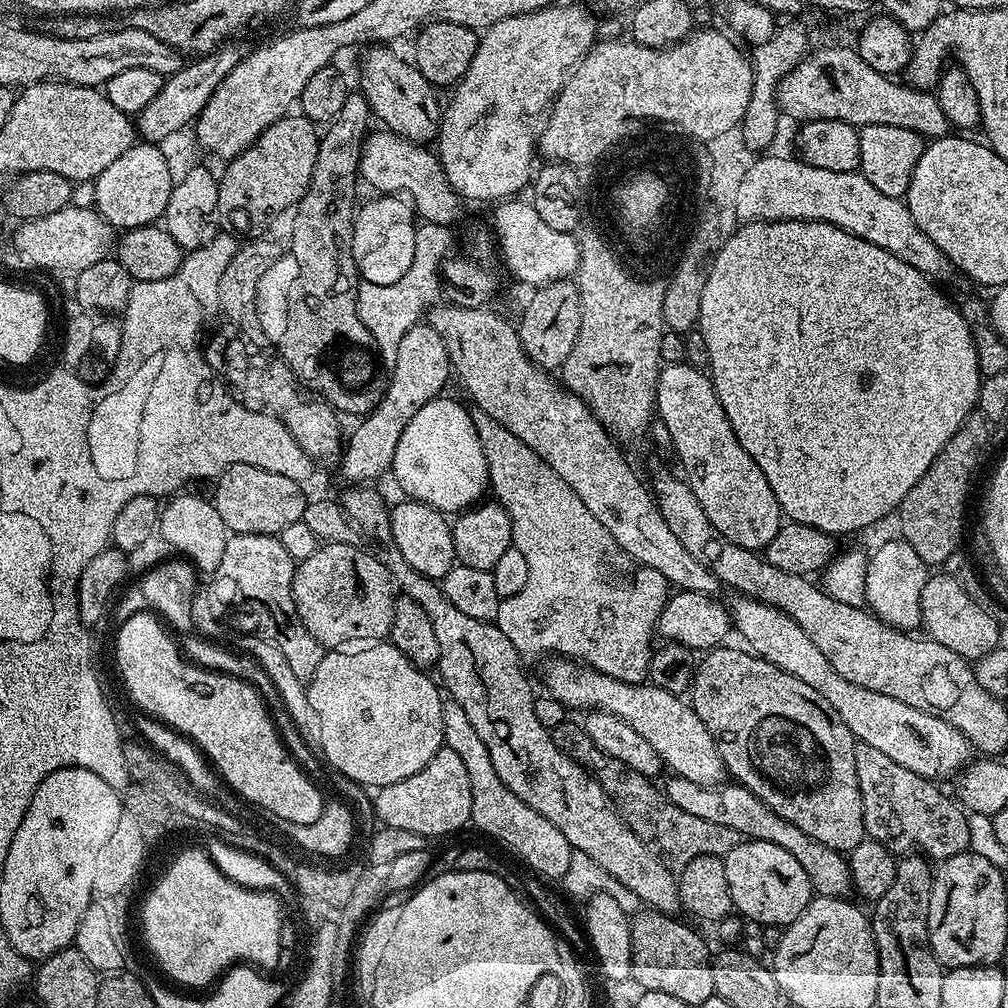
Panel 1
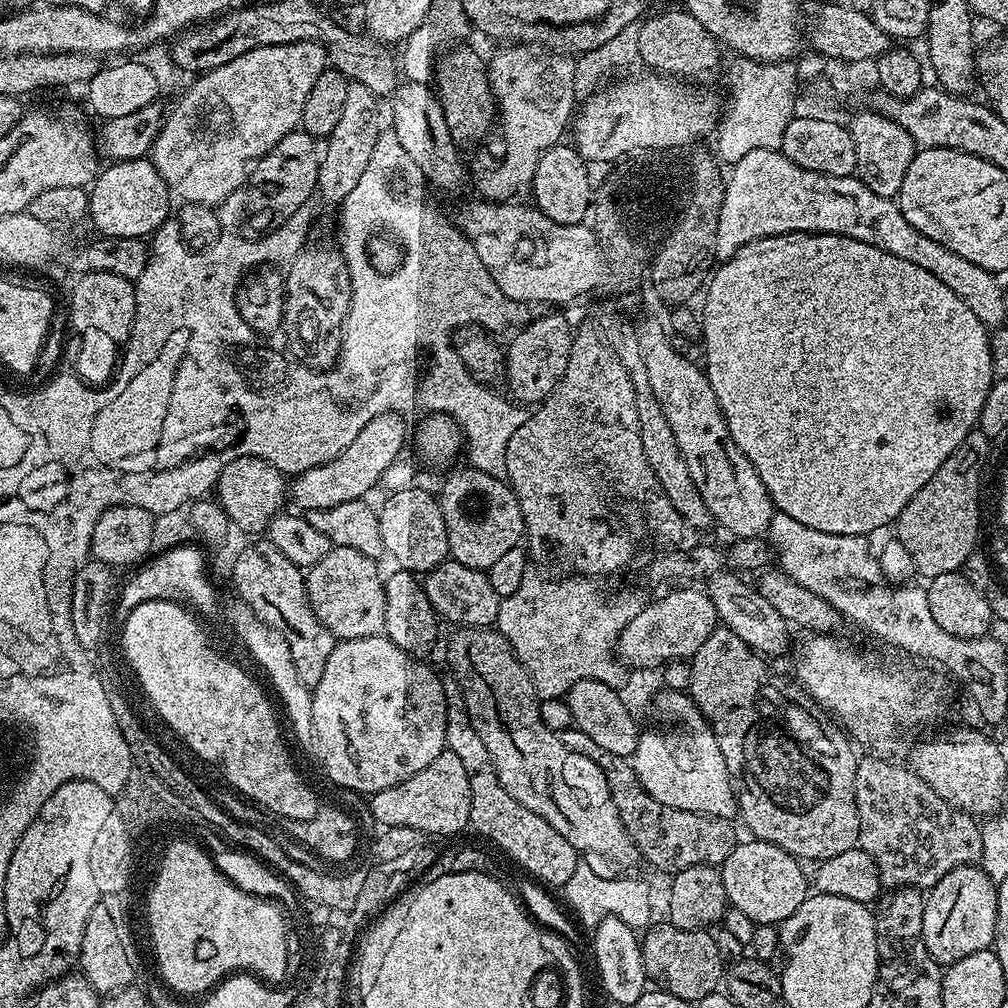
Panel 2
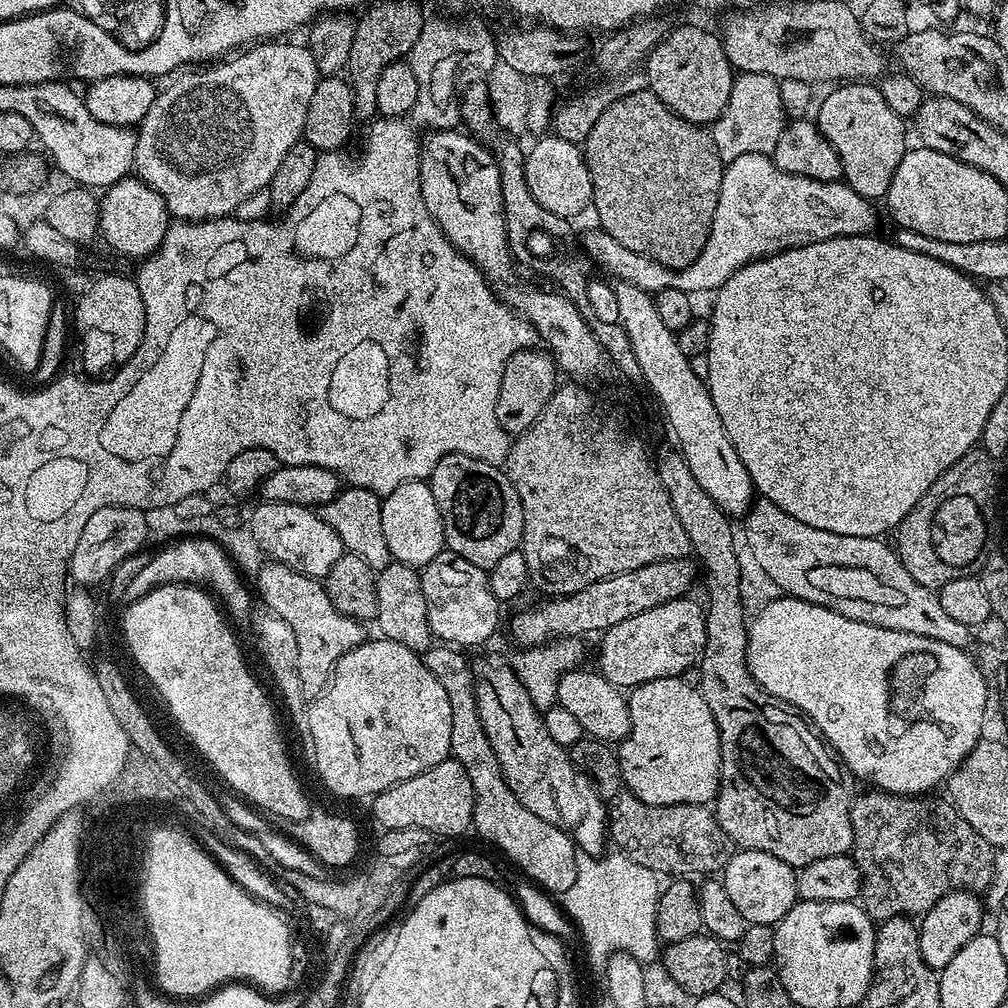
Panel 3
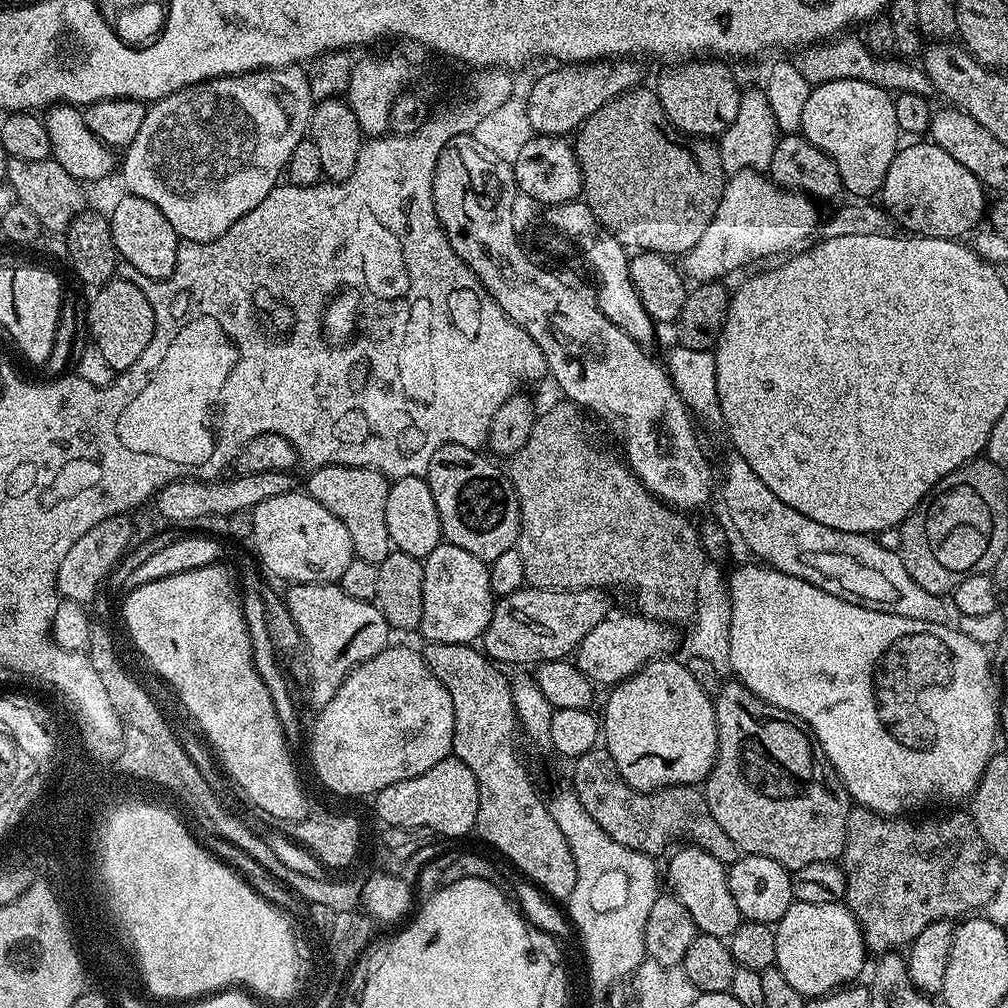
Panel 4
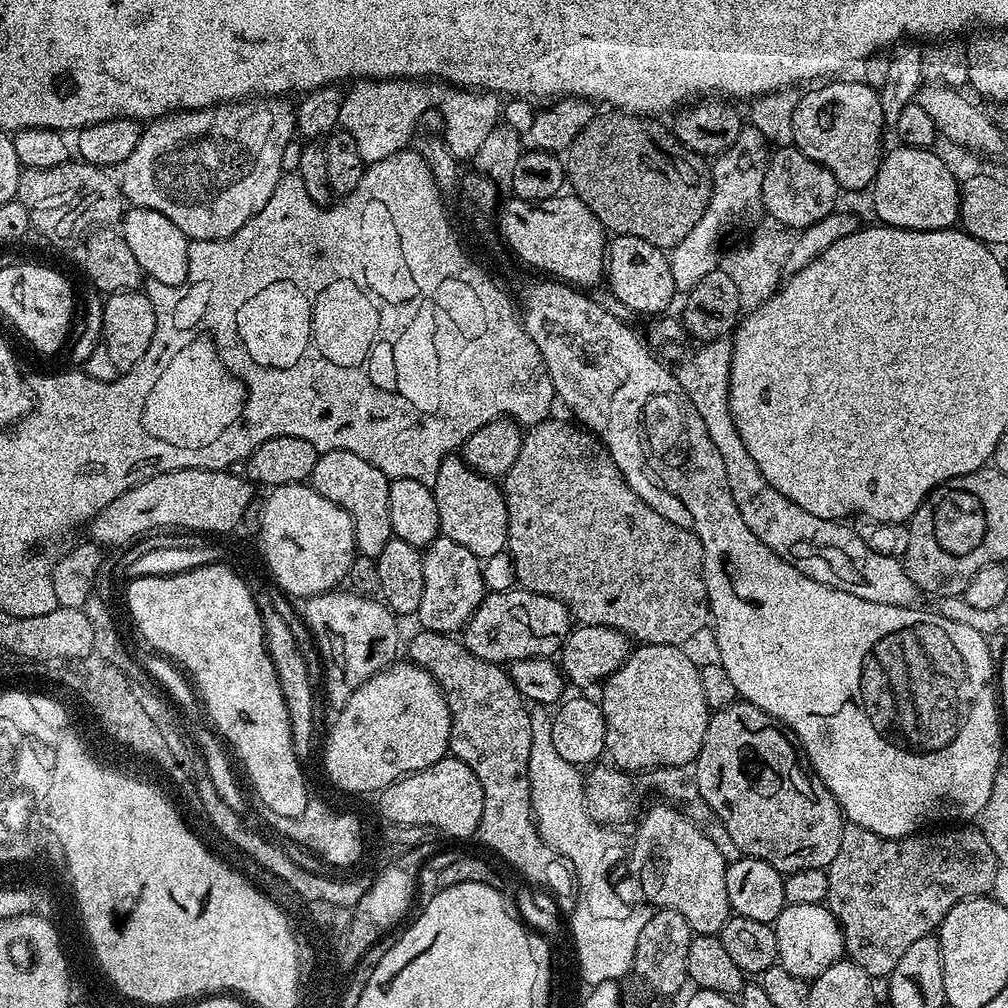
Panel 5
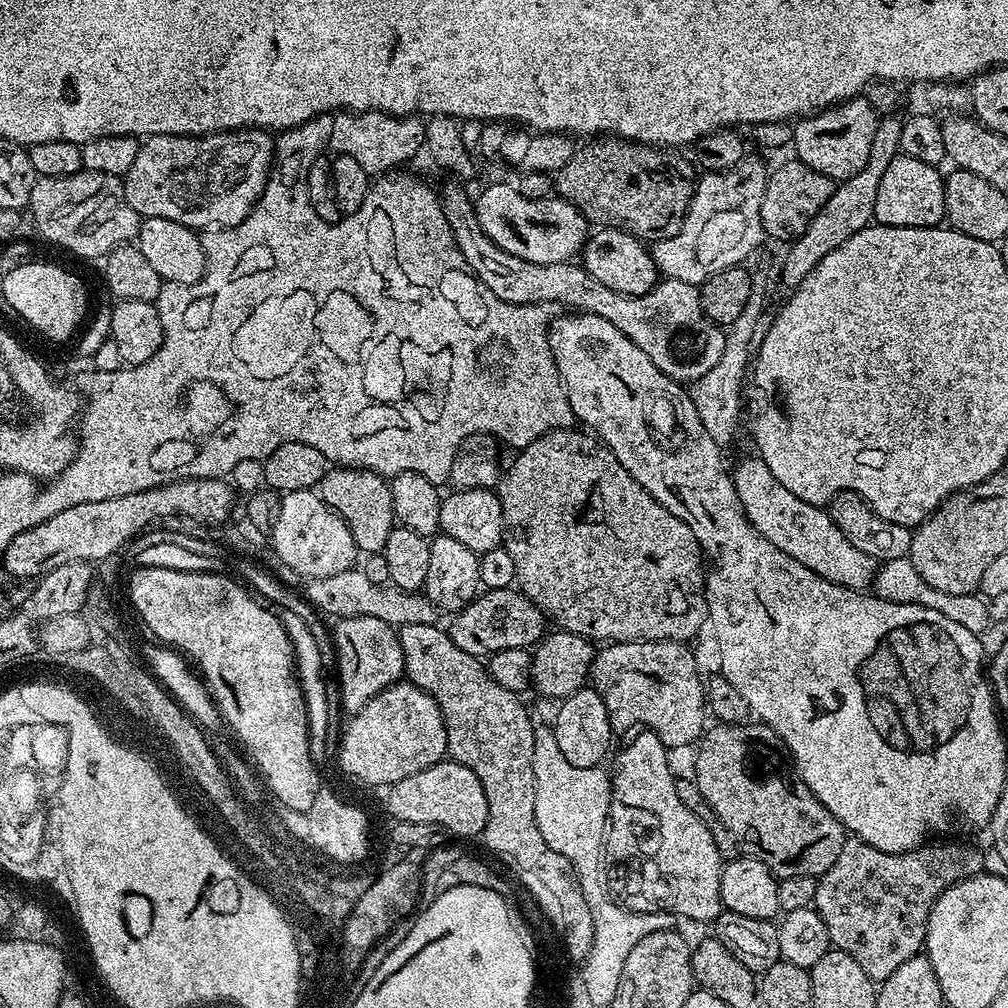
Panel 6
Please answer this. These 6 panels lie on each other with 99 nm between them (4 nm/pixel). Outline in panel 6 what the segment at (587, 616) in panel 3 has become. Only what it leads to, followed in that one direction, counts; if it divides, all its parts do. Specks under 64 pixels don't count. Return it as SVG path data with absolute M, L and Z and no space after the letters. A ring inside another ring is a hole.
M514 588L487 589L479 593L462 611L455 613L448 625L451 641L460 650L480 659L487 658L499 650L531 649L538 644L546 632L543 612L524 593Z

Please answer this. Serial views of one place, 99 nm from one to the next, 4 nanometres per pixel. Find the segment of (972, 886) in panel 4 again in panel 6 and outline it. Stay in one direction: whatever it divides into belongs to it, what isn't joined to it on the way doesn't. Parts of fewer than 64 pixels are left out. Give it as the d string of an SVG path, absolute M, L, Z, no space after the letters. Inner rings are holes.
M944 838L909 852L887 852L870 846L864 840L845 839L842 850L838 850L838 858L834 858L834 866L823 872L816 882L814 907L828 931L829 945L835 951L850 954L850 958L866 970L873 982L890 978L906 958L914 958L924 948L932 903L950 886L985 871L983 851L960 842L956 838Z

